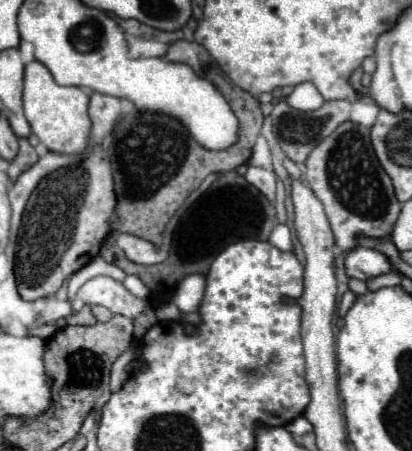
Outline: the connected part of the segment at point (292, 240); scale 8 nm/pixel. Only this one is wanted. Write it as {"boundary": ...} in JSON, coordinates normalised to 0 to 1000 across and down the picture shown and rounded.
{"boundary":[[[701,426],[704,446],[704,470],[697,470],[697,479],[667,479],[672,481],[672,499],[658,508],[658,521],[653,521],[653,539],[663,539],[672,552],[682,552],[682,557],[706,557],[716,570],[721,570],[721,579],[735,588],[735,610],[740,596],[743,570],[740,559],[735,557],[735,545],[726,539],[726,530],[721,530],[721,521],[714,508],[714,459],[709,448],[709,437]]]}

